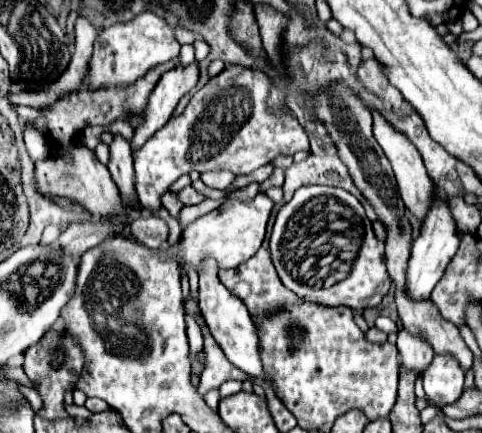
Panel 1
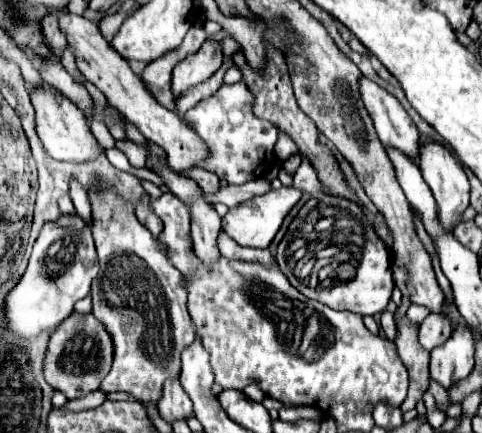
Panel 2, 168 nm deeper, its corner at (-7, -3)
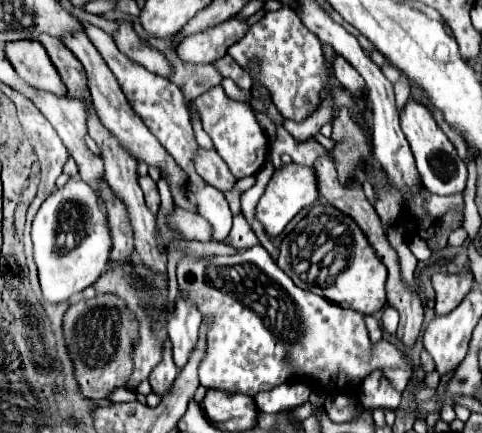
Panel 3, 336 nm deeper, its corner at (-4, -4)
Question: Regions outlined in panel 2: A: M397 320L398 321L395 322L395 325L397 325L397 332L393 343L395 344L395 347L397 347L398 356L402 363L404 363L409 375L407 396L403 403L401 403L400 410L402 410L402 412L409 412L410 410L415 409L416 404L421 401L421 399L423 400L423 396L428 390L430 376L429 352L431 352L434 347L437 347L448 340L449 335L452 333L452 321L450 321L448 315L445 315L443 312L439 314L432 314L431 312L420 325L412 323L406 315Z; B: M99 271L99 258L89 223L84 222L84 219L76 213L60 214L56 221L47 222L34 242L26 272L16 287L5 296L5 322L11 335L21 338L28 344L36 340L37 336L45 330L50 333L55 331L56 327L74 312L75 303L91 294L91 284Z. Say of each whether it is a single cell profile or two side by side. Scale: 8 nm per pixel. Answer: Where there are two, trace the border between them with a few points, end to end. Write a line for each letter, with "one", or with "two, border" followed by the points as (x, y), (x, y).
A: two, border (419, 325), (418, 341), (428, 352)
B: one

